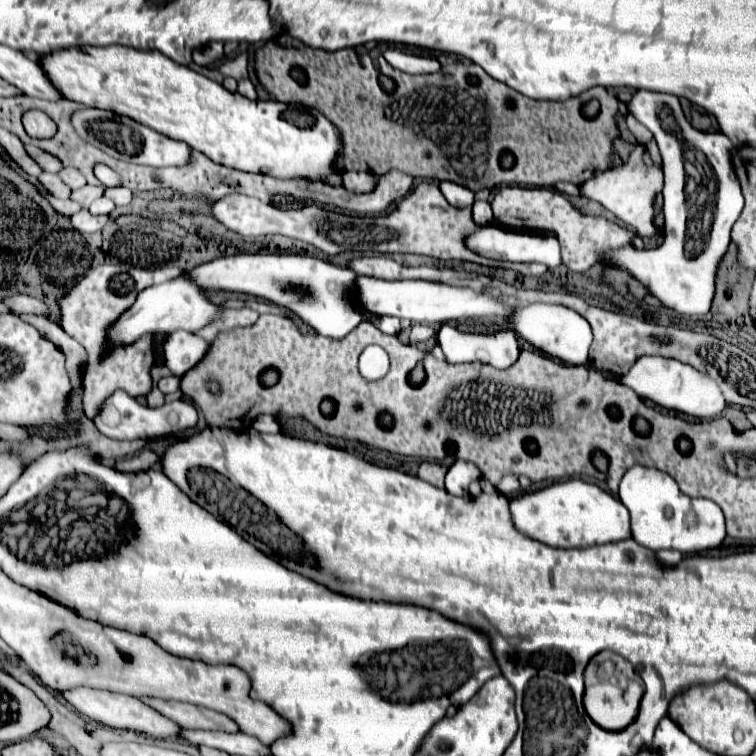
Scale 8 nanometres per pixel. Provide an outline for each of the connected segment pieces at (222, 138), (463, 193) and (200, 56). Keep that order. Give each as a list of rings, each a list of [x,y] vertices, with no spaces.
[[[123,45],[77,49],[73,47],[41,55],[39,65],[43,67],[43,73],[47,75],[47,79],[51,79],[51,85],[59,91],[63,99],[81,103],[85,107],[97,107],[115,111],[119,115],[127,115],[137,123],[151,127],[153,131],[187,143],[191,149],[205,153],[209,159],[225,167],[251,173],[267,173],[283,179],[309,177],[319,181],[329,173],[337,173],[333,161],[341,151],[339,131],[321,113],[313,113],[307,109],[301,111],[301,107],[285,105],[279,101],[249,101],[239,93],[229,93],[219,83],[191,71],[189,67],[175,65],[171,59],[157,51],[139,51]]]
[[[441,181],[441,183],[439,183],[439,189],[441,189],[443,197],[447,199],[447,203],[453,205],[453,207],[463,209],[463,207],[469,207],[469,205],[472,205],[474,202],[474,193],[467,189],[467,187],[457,185],[457,183]]]
[[[209,43],[209,45],[193,51],[193,61],[203,67],[211,65],[213,61],[217,61],[221,57],[223,57],[223,43]]]

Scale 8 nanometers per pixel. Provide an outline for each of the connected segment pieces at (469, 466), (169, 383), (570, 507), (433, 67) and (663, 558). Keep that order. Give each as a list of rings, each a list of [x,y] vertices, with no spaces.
[[[455,461],[445,477],[445,489],[451,495],[465,495],[471,481],[481,479],[481,471],[475,463],[469,461]]]
[[[163,377],[163,379],[159,379],[157,385],[163,393],[175,393],[181,387],[181,379],[179,377]]]
[[[581,479],[561,481],[545,489],[513,497],[509,499],[509,511],[519,533],[557,549],[579,549],[631,537],[629,511],[625,505],[611,493],[605,493],[597,485]]]
[[[389,49],[383,53],[383,57],[399,71],[403,73],[411,73],[411,75],[419,75],[419,73],[435,73],[439,71],[439,61],[433,57],[417,57],[417,55],[409,55],[403,51],[395,51]]]
[[[657,551],[655,555],[657,555],[659,563],[663,563],[665,567],[675,567],[683,559],[683,555],[679,551]]]

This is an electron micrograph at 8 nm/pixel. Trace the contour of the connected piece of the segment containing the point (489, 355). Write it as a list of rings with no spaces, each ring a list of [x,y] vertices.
[[[443,325],[437,333],[437,341],[451,363],[481,361],[495,369],[507,369],[515,363],[515,359],[519,359],[519,343],[511,331],[473,335],[461,333],[451,325]]]

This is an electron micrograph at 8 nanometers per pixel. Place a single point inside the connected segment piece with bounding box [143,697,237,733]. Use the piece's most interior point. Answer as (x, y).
(190, 716)

